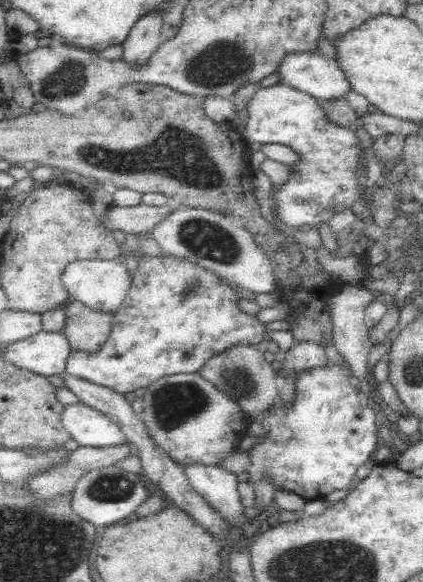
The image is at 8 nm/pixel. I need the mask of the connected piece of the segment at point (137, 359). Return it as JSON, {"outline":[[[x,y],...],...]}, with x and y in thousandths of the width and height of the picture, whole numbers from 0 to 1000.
{"outline":[[[388,431],[383,433],[388,436],[385,440],[374,442],[343,438],[343,443],[331,447],[298,514],[288,519],[288,524],[274,531],[274,534],[265,536],[265,562],[260,562],[260,576],[255,576],[251,589],[222,607],[170,601],[161,608],[154,627],[154,637],[161,643],[177,644],[180,648],[196,648],[227,662],[251,663],[267,668],[274,675],[300,677],[310,682],[312,674],[326,668],[326,665],[348,667],[362,655],[369,655],[381,648],[418,641],[466,639],[478,627],[496,617],[496,613],[548,596],[551,593],[572,589],[622,596],[626,589],[638,586],[631,579],[634,565],[629,564],[626,555],[615,553],[615,550],[608,550],[600,543],[579,540],[563,527],[560,517],[570,514],[558,505],[558,493],[563,493],[563,490],[548,490],[541,483],[515,476],[504,466],[482,462],[442,445],[426,445],[423,442],[411,442],[400,435],[390,435]]]}

